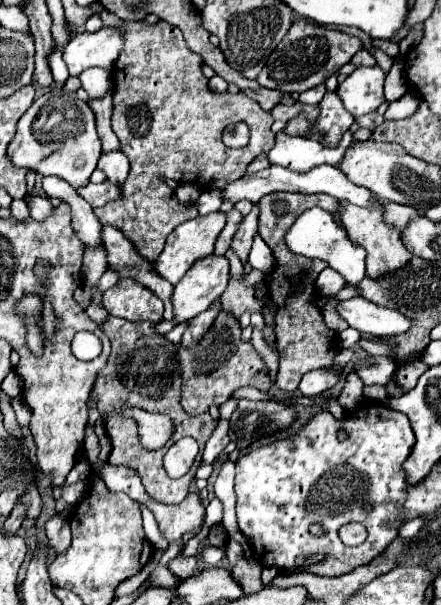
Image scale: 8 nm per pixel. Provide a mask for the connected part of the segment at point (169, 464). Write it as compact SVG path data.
M190 437L176 441L164 456L163 464L171 478L180 478L185 475L194 463L198 453L198 443Z

